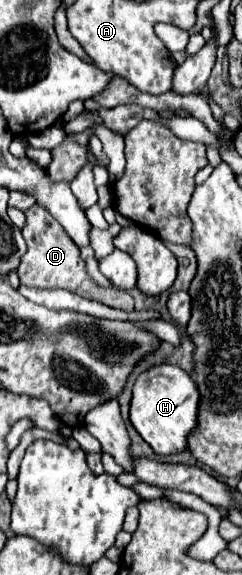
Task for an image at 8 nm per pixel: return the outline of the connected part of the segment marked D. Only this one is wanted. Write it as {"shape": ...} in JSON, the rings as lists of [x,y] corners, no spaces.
{"shape":[[[39,204],[31,206],[25,212],[26,222],[23,228],[23,238],[27,242],[27,252],[21,258],[21,264],[17,268],[21,284],[35,286],[35,288],[65,288],[79,296],[99,300],[107,306],[119,308],[119,310],[133,310],[133,296],[121,288],[101,288],[97,282],[87,274],[85,262],[79,256],[79,246],[67,236],[63,226]]]}

